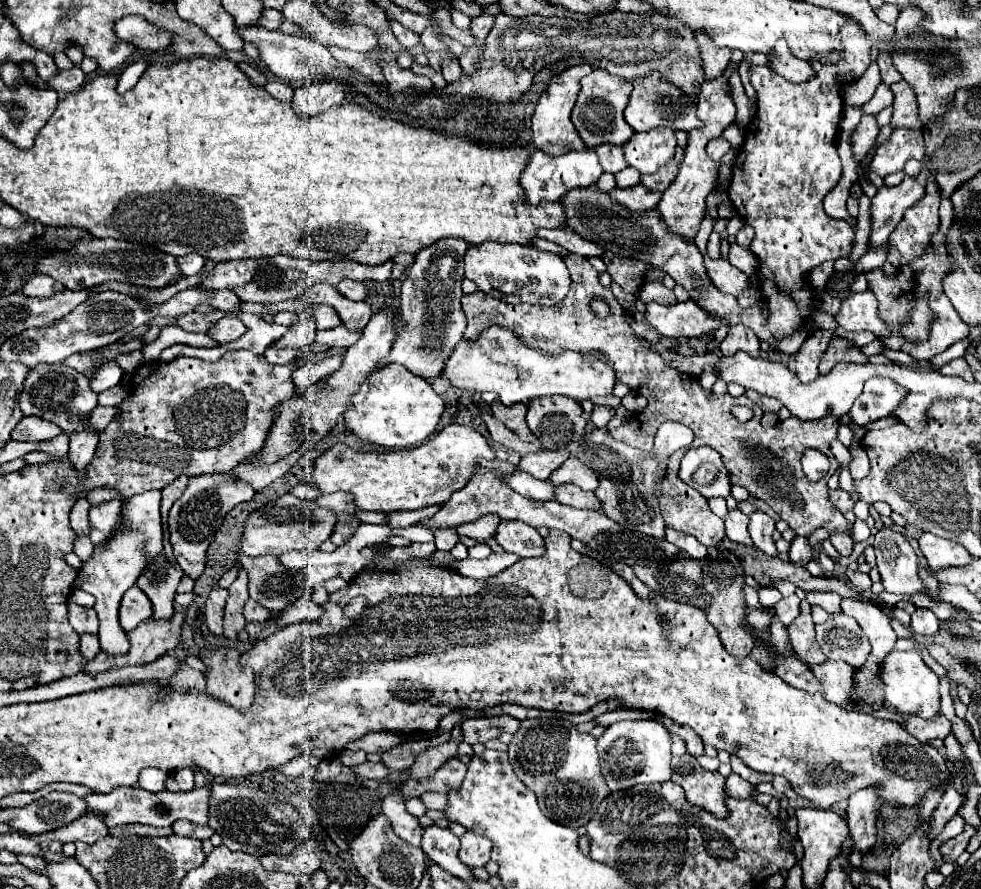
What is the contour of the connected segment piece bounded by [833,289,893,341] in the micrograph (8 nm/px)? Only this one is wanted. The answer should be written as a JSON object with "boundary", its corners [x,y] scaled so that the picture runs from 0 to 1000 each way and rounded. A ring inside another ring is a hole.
{"boundary":[[[888,325],[859,336],[855,352],[849,357],[861,372],[890,372],[898,384],[910,375],[896,357],[896,339]]]}

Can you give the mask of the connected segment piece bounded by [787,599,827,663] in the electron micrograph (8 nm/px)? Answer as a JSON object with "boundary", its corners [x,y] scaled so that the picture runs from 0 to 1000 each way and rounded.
{"boundary":[[[817,676],[814,694],[802,705],[808,732],[823,746],[839,746],[843,739],[835,732],[835,723],[831,723],[831,701],[827,694],[825,676]]]}

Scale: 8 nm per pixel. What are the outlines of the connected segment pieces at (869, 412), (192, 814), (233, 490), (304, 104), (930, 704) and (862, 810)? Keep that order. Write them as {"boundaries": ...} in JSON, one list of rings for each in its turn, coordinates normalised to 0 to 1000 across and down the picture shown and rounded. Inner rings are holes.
{"boundaries":[[[[896,422],[888,424],[865,462],[867,476],[886,478],[898,469],[908,467],[912,458],[916,458],[916,453],[923,449],[923,444],[925,440],[920,440],[920,435],[916,435],[916,431],[910,426]]],[[[119,885],[113,892],[99,894],[93,892],[87,897],[89,910],[87,915],[101,917],[109,930],[119,928],[131,928],[131,926],[146,926],[146,928],[158,928],[158,930],[172,930],[182,921],[195,924],[199,928],[211,928],[211,908],[213,908],[213,885],[195,888],[191,892],[174,892],[174,890],[162,890],[152,892],[144,885]]],[[[217,532],[217,534],[203,534],[195,537],[189,555],[172,575],[172,600],[174,600],[174,613],[176,624],[182,633],[182,638],[189,642],[191,649],[203,651],[203,647],[209,640],[209,622],[213,611],[217,609],[219,600],[223,597],[227,582],[244,566],[254,564],[260,557],[258,548],[248,541],[235,541],[229,532]]],[[[344,91],[317,93],[301,100],[299,123],[305,132],[319,132],[341,118],[348,118],[350,109],[352,109],[350,98]]],[[[908,732],[900,746],[900,766],[902,766],[902,789],[904,793],[916,798],[925,804],[935,804],[939,809],[955,809],[959,807],[959,782],[957,782],[957,762],[941,746],[939,737],[931,732]]],[[[880,888],[874,890],[865,897],[865,908],[863,908],[863,928],[865,928],[865,937],[870,942],[870,957],[886,957],[894,942],[892,942],[892,924],[894,924],[894,915],[896,908],[900,903],[896,903],[896,894],[892,894],[892,890]]]]}

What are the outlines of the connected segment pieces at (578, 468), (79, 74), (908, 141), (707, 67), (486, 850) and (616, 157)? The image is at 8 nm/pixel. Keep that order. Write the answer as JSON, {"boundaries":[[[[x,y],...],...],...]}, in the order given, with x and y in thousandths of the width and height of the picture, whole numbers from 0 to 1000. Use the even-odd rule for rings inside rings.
{"boundaries":[[[[580,514],[564,534],[562,534],[562,543],[570,546],[570,543],[584,543],[588,548],[592,548],[594,552],[607,552],[609,550],[609,532],[598,525],[596,521],[590,521],[590,516]]],[[[74,75],[70,80],[60,80],[60,84],[50,91],[50,96],[56,102],[76,105],[87,96],[87,82],[83,80],[83,75]]],[[[914,143],[910,145],[908,154],[898,161],[886,183],[886,192],[902,199],[906,195],[918,192],[923,181],[927,179],[941,179],[943,177],[943,159],[939,147]]],[[[710,37],[710,48],[715,55],[715,66],[717,66],[717,80],[719,80],[719,89],[731,89],[733,84],[737,84],[739,75],[743,73],[743,64],[745,57],[741,57],[741,53],[731,53],[729,48],[725,48],[725,44],[717,37]]],[[[474,937],[470,942],[470,955],[468,955],[468,966],[474,969],[476,975],[486,978],[492,975],[498,969],[498,960],[501,960],[501,946],[482,937]]],[[[621,161],[611,163],[611,165],[607,165],[607,172],[611,177],[615,192],[619,192],[619,195],[629,195],[639,188],[639,181],[635,179],[635,168],[629,163],[621,163]]]]}

